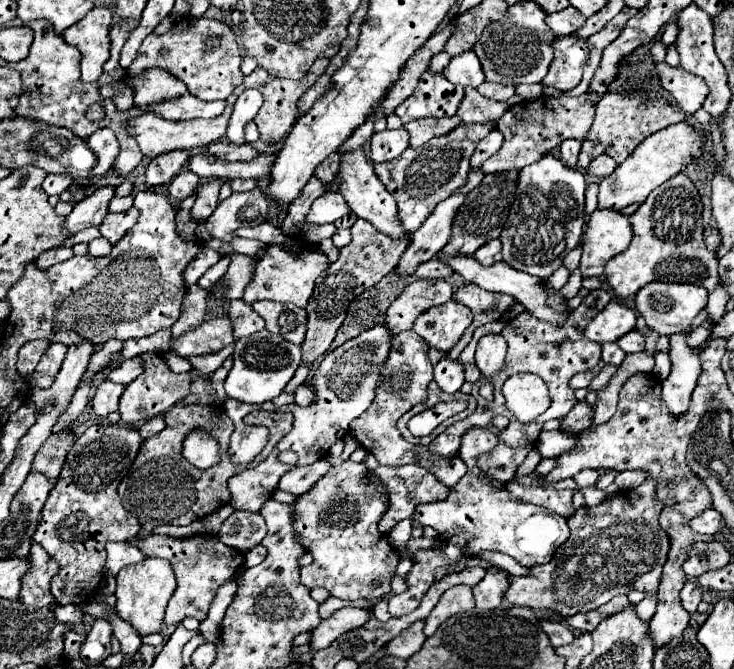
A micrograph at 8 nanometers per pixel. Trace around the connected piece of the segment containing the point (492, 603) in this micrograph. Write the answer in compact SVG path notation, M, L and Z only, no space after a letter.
M499 568L487 570L485 578L477 586L473 586L476 612L496 610L501 604L505 590L507 590L507 572Z

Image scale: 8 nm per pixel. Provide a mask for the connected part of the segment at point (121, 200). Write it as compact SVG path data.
M133 194L129 196L115 196L111 202L109 202L109 210L107 212L127 212L131 206L133 206Z

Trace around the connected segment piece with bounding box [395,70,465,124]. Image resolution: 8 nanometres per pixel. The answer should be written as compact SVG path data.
M427 70L419 78L415 92L395 108L395 114L403 124L419 118L455 116L463 92L465 88L459 88L459 84L447 84L443 76Z

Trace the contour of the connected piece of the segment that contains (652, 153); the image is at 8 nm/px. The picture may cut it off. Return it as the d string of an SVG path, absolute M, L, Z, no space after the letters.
M685 122L673 124L665 130L655 132L653 136L645 138L639 148L635 148L633 156L627 158L623 164L615 168L613 174L601 180L601 190L599 190L599 206L597 208L609 208L609 206L629 206L633 202L645 202L647 196L661 186L665 180L675 176L679 170L685 168L685 164L701 154L705 138L701 130L691 128Z

